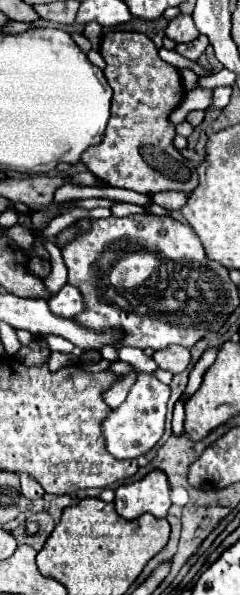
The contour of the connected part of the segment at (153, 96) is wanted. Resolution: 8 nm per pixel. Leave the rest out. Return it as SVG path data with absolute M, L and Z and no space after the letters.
M109 31L101 39L99 53L107 67L103 69L113 89L111 119L99 145L83 151L81 161L87 169L111 187L137 193L181 191L191 195L199 185L197 167L193 167L173 145L175 125L169 123L171 111L183 101L185 87L181 73L165 63L153 41L135 31Z

